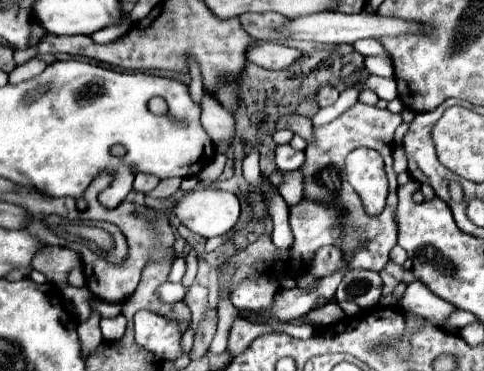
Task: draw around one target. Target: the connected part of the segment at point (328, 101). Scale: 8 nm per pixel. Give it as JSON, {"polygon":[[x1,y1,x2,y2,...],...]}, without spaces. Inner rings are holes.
{"polygon":[[323,85,323,87,319,87,319,91,315,93,315,101,317,101,319,107,333,105,333,103,337,101,337,97,339,97,339,91,337,91,335,87,331,87,331,85]]}

